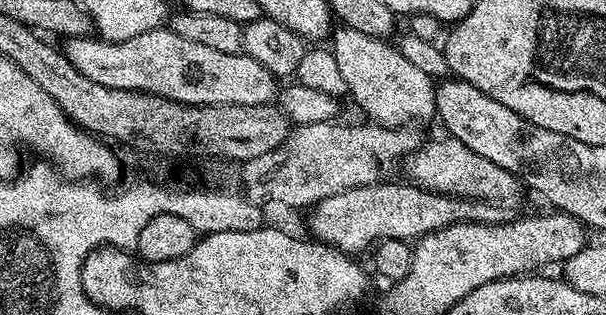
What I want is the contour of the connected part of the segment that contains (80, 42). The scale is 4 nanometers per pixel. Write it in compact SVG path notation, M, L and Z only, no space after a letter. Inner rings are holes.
M159 27L119 42L103 41L96 35L87 35L65 38L64 44L65 55L72 67L76 67L84 79L100 83L100 87L138 89L142 93L155 93L157 97L178 101L181 105L269 105L280 92L279 78L262 69L260 63L256 63L256 59L247 53L227 55L224 51L215 51L201 43L192 43L192 39L176 35L169 27Z

